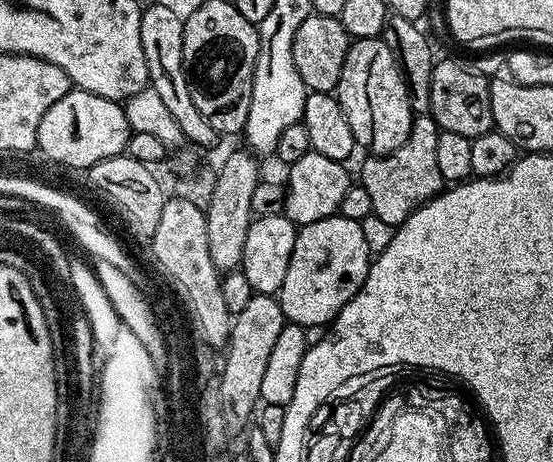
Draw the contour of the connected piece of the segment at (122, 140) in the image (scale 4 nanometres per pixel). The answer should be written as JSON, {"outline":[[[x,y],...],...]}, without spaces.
{"outline":[[[71,88],[67,94],[60,96],[60,100],[56,100],[56,104],[52,104],[52,108],[48,108],[48,112],[44,114],[44,120],[40,120],[37,149],[42,150],[44,157],[51,158],[52,161],[59,162],[70,170],[86,172],[91,166],[100,164],[100,160],[108,160],[123,153],[130,142],[131,133],[121,101],[96,96],[87,90]]]}

